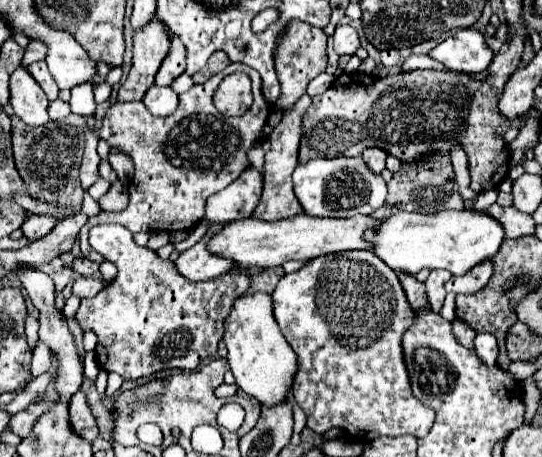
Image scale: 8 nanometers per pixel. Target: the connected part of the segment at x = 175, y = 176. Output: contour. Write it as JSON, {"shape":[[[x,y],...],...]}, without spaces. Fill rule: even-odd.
{"shape":[[[230,63],[224,71],[212,75],[206,83],[194,85],[190,91],[180,95],[178,109],[168,117],[154,117],[148,113],[142,101],[134,103],[116,103],[112,105],[100,125],[100,139],[104,139],[110,149],[118,149],[126,153],[134,161],[134,177],[130,179],[128,193],[130,201],[124,211],[108,213],[100,211],[98,215],[90,217],[88,223],[80,229],[80,249],[86,259],[96,263],[104,263],[92,247],[88,247],[88,231],[98,223],[118,223],[130,229],[132,233],[138,231],[188,231],[200,223],[204,217],[206,199],[224,187],[228,187],[238,175],[250,167],[246,159],[246,151],[256,145],[266,121],[270,115],[270,105],[262,95],[262,81],[256,69]],[[246,71],[252,79],[254,89],[254,103],[252,107],[240,117],[224,117],[216,111],[212,103],[212,95],[220,81],[234,73]]]}

